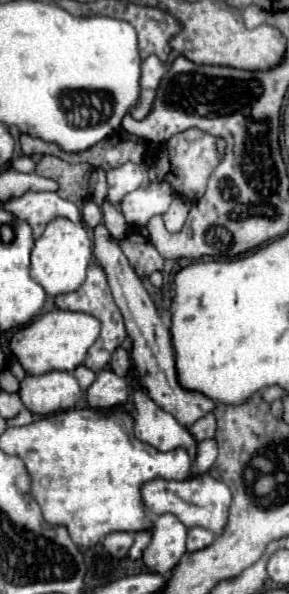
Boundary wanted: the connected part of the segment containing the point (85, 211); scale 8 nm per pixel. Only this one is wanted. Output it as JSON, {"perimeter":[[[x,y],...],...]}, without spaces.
{"perimeter":[[[88,200],[82,208],[82,218],[84,222],[90,226],[90,228],[96,228],[100,222],[102,222],[102,212],[98,208],[98,204],[94,204],[92,200]]]}

